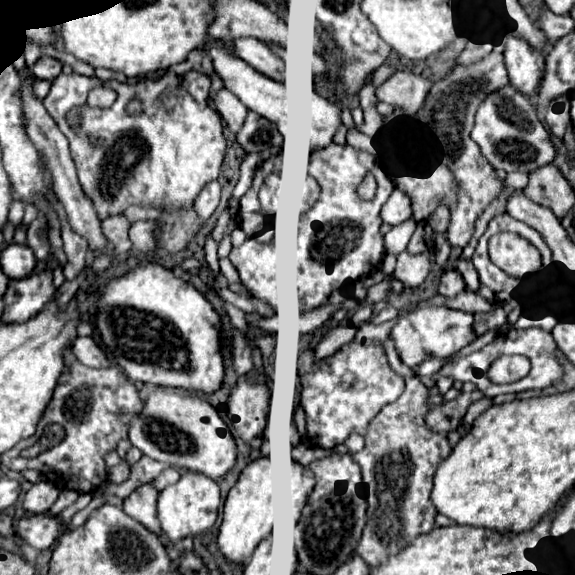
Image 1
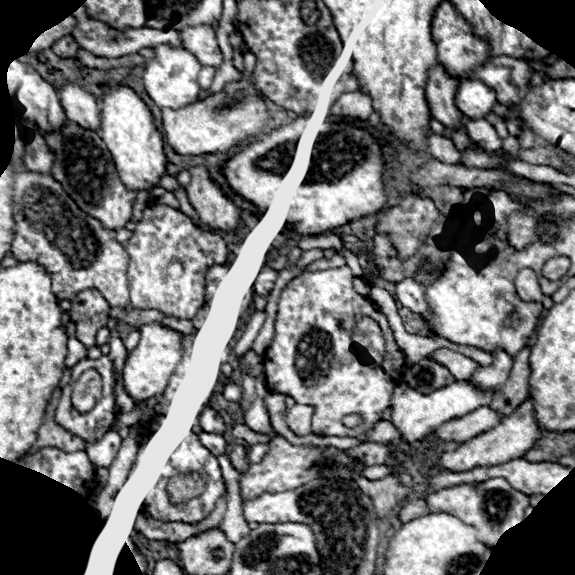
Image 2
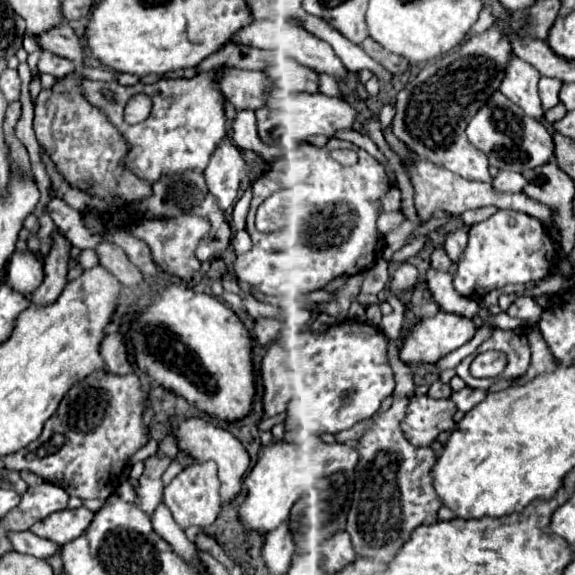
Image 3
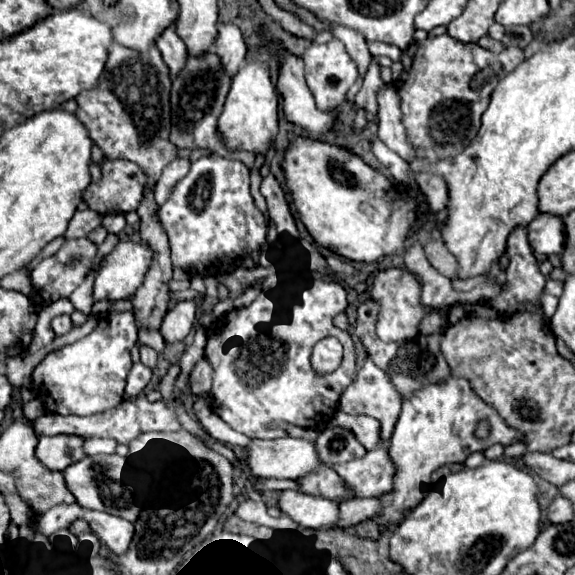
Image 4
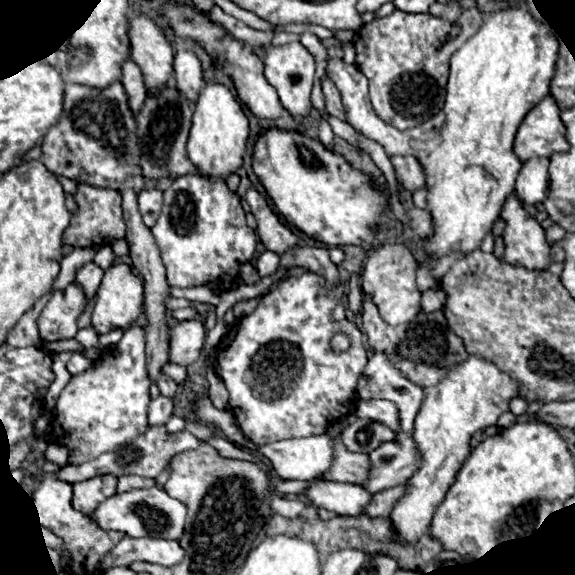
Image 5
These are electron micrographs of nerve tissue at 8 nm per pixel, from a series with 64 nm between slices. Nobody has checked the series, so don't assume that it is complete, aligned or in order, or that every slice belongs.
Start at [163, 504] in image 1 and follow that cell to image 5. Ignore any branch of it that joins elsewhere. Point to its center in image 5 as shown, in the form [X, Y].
[289, 68]

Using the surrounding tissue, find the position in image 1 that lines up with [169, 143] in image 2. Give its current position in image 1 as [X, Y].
[239, 463]

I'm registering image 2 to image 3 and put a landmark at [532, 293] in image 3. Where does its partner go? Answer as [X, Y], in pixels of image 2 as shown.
[118, 468]

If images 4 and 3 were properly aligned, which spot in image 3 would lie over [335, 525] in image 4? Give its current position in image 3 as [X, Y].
[300, 42]

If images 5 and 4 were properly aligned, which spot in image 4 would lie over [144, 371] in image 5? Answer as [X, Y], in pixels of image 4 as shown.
[131, 342]

